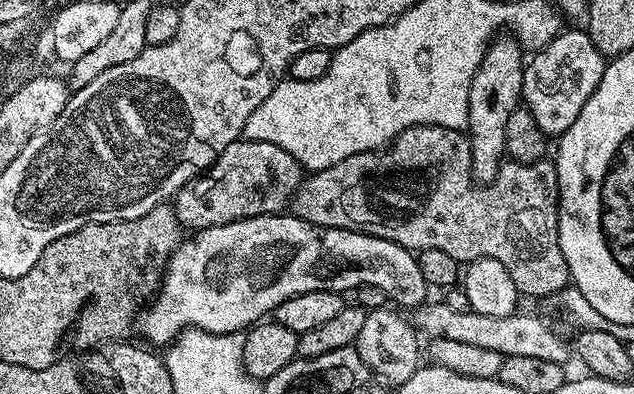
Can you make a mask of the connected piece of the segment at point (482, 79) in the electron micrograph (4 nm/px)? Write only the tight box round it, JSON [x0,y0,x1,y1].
[468,36,524,184]

